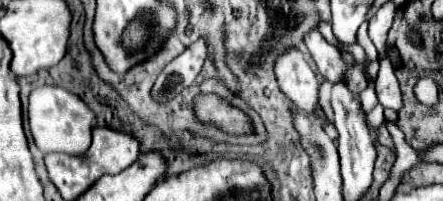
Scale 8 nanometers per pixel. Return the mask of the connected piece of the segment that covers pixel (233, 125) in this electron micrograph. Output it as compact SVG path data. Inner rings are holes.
M198 95L196 117L202 123L216 123L220 129L232 135L244 135L250 131L248 117L242 111L232 109L218 95Z

